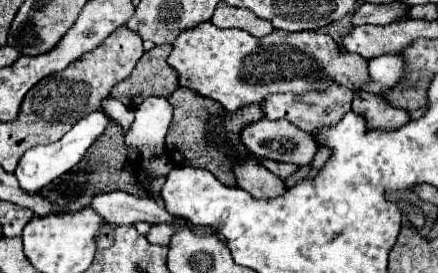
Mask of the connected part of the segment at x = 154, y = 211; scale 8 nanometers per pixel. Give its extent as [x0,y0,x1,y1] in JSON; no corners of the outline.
[90,191,174,225]

